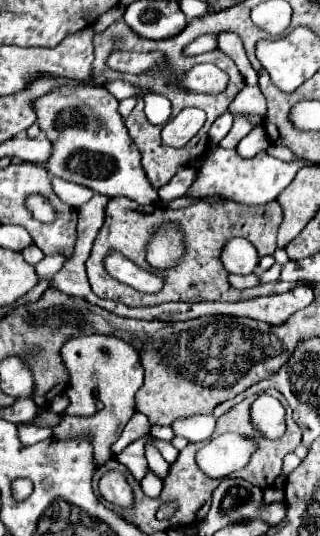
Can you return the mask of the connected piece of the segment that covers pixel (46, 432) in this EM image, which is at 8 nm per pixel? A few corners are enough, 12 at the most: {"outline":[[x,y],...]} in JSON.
{"outline":[[18,425],[18,439],[34,445],[52,437],[50,427]]}

